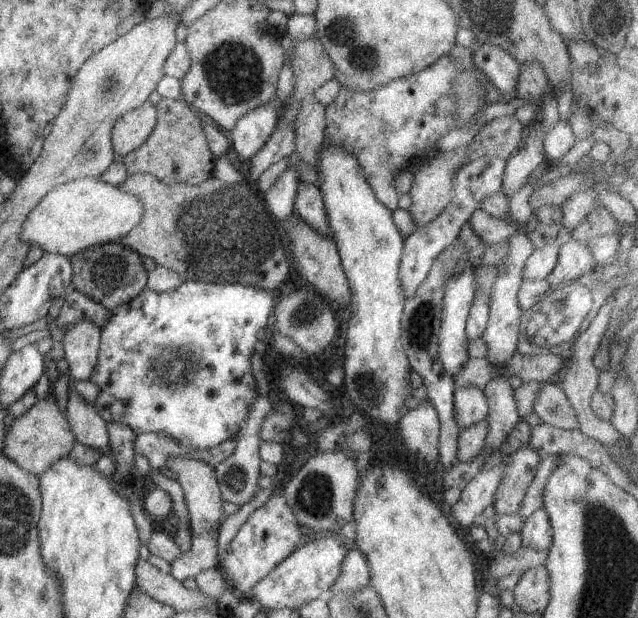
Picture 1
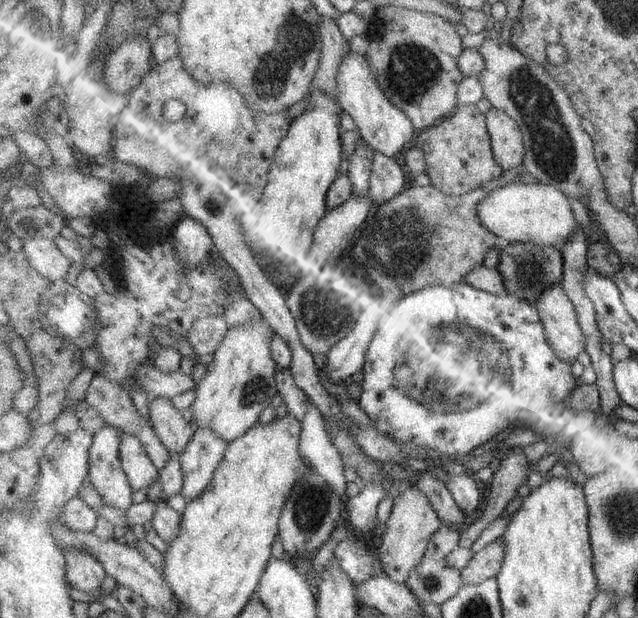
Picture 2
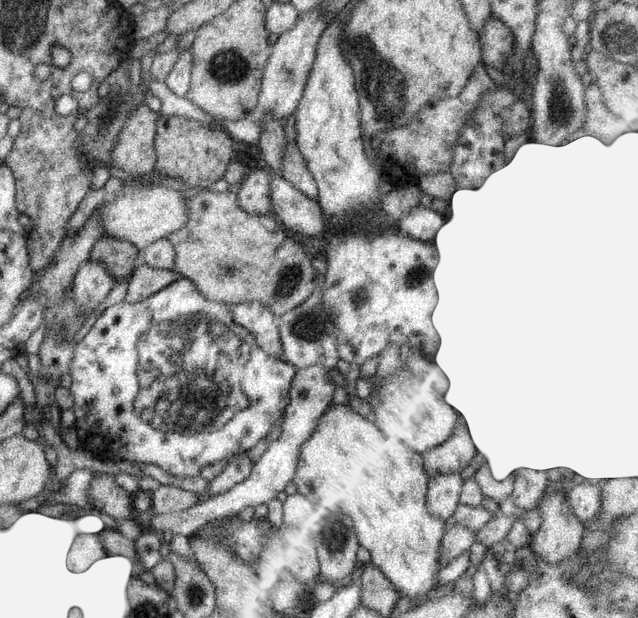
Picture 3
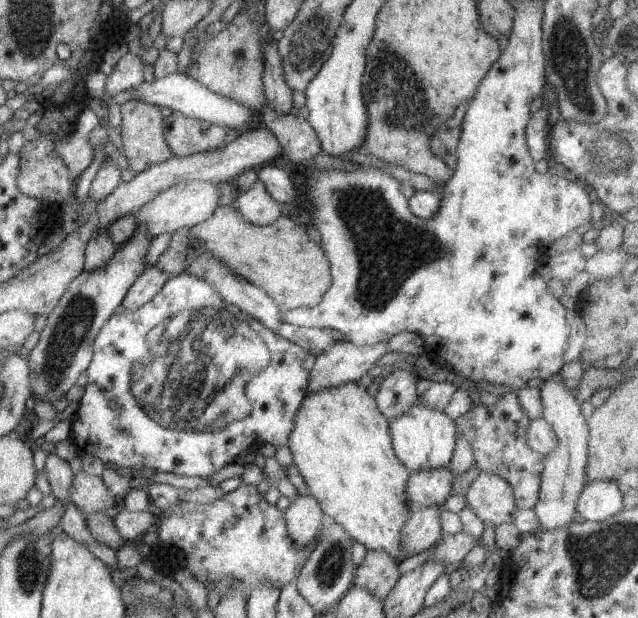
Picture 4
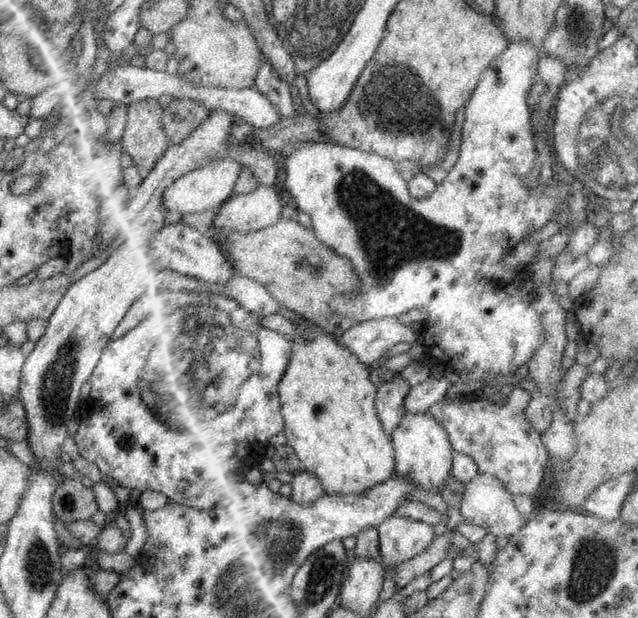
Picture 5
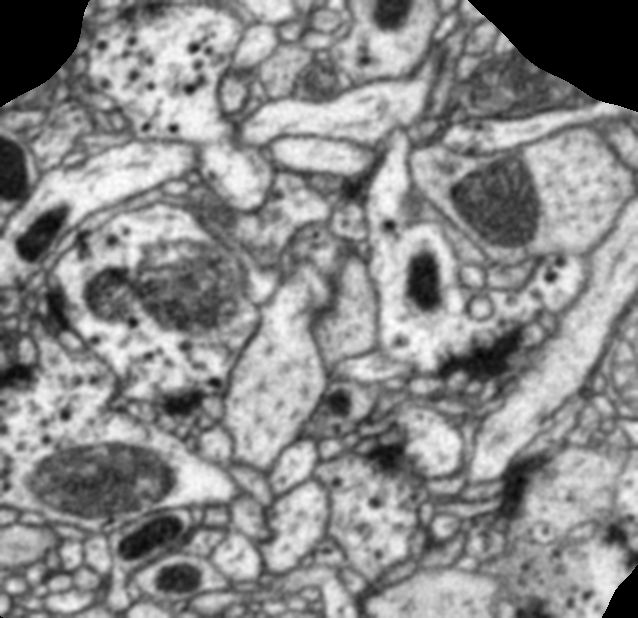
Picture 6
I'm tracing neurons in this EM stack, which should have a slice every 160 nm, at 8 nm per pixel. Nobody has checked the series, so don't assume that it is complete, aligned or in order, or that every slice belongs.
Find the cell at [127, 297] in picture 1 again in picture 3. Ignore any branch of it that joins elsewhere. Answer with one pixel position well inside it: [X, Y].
[120, 256]

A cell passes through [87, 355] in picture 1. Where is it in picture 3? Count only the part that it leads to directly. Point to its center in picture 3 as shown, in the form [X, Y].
[92, 283]

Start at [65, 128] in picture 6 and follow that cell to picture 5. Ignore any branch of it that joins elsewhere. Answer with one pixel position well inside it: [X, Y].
[5, 368]

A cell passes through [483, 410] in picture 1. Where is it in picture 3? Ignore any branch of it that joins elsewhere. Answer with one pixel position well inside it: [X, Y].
[452, 458]

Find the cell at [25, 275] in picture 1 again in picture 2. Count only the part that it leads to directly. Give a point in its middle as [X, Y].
[612, 320]

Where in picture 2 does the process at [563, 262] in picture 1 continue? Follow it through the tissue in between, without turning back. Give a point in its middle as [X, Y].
[41, 254]

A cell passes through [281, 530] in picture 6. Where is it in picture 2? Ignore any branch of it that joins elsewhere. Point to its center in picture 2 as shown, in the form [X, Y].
[239, 383]

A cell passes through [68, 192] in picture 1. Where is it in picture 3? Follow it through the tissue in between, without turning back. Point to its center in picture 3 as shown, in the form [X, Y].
[150, 214]

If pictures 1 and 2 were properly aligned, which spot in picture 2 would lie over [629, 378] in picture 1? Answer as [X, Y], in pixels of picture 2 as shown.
[2, 374]

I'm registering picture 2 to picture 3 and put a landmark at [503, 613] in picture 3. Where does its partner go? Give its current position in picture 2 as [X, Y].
[132, 615]

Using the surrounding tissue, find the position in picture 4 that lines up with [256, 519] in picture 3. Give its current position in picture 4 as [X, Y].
[260, 513]

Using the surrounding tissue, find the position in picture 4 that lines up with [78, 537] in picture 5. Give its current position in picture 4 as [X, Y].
[74, 529]

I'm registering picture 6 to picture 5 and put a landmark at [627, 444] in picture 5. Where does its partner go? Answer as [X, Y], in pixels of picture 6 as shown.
[481, 611]

